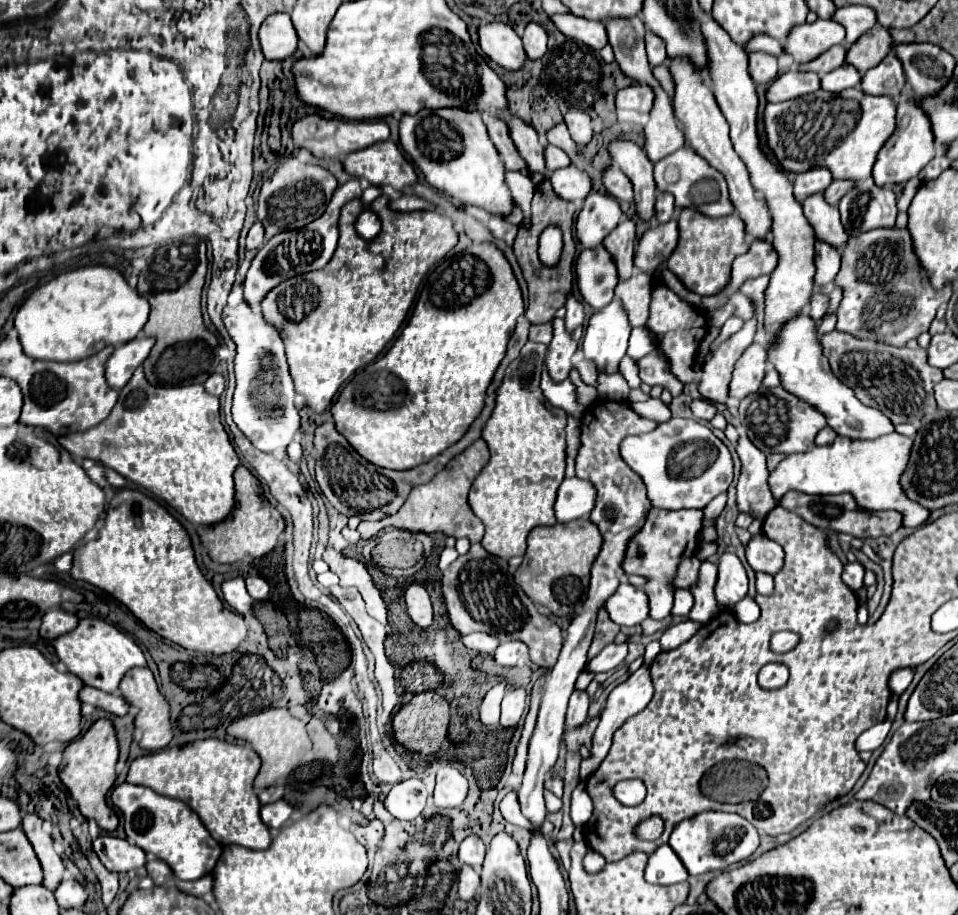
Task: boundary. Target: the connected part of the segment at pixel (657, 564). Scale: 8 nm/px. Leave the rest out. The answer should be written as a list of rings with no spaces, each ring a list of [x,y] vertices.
[[[650,509],[648,517],[646,517],[646,523],[644,527],[628,541],[628,547],[626,547],[626,553],[624,553],[624,561],[622,561],[622,569],[624,573],[628,575],[642,575],[642,577],[648,577],[648,583],[646,583],[646,593],[650,597],[650,617],[652,619],[664,619],[670,615],[672,611],[672,601],[674,601],[674,589],[672,589],[672,583],[674,583],[674,577],[676,577],[676,569],[680,565],[685,557],[694,555],[699,544],[700,532],[702,530],[702,511],[664,511],[664,509]]]

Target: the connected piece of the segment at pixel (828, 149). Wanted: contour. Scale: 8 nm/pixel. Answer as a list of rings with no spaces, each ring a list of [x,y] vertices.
[[[820,89],[792,101],[768,103],[764,109],[764,133],[768,149],[784,171],[802,173],[810,167],[826,167],[832,179],[860,183],[870,177],[880,147],[892,135],[894,115],[896,105],[888,97],[864,95],[858,89],[832,95]]]

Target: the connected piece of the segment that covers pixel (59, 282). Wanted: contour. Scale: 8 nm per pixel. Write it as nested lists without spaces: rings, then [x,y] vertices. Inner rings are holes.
[[[94,265],[66,271],[34,289],[16,311],[14,323],[24,353],[44,361],[80,361],[108,345],[134,339],[148,321],[148,311],[148,301],[126,283],[120,271]]]

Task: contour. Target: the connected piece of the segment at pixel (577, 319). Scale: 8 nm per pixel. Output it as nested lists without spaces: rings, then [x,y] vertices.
[[[574,295],[568,297],[564,321],[566,321],[566,331],[568,331],[568,333],[572,333],[572,331],[574,331],[578,325],[582,325],[582,321],[584,321],[584,305],[578,303]]]

